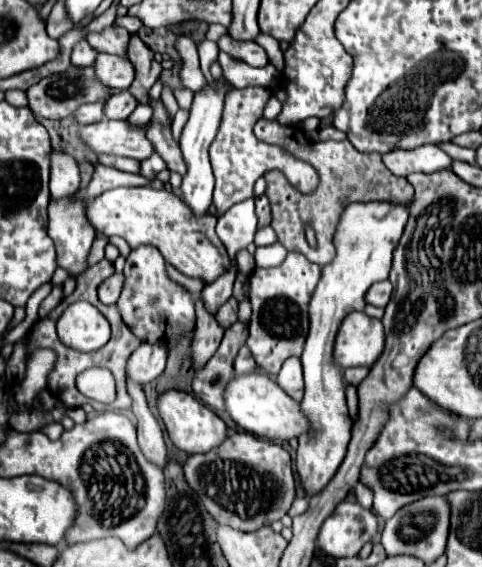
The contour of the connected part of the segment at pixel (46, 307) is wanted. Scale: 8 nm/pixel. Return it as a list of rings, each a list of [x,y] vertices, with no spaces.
[[[54,286],[54,288],[52,288],[52,292],[50,292],[50,294],[44,298],[44,302],[40,304],[38,316],[40,316],[40,318],[48,316],[48,314],[50,314],[50,310],[52,310],[60,300],[62,300],[62,286]]]

